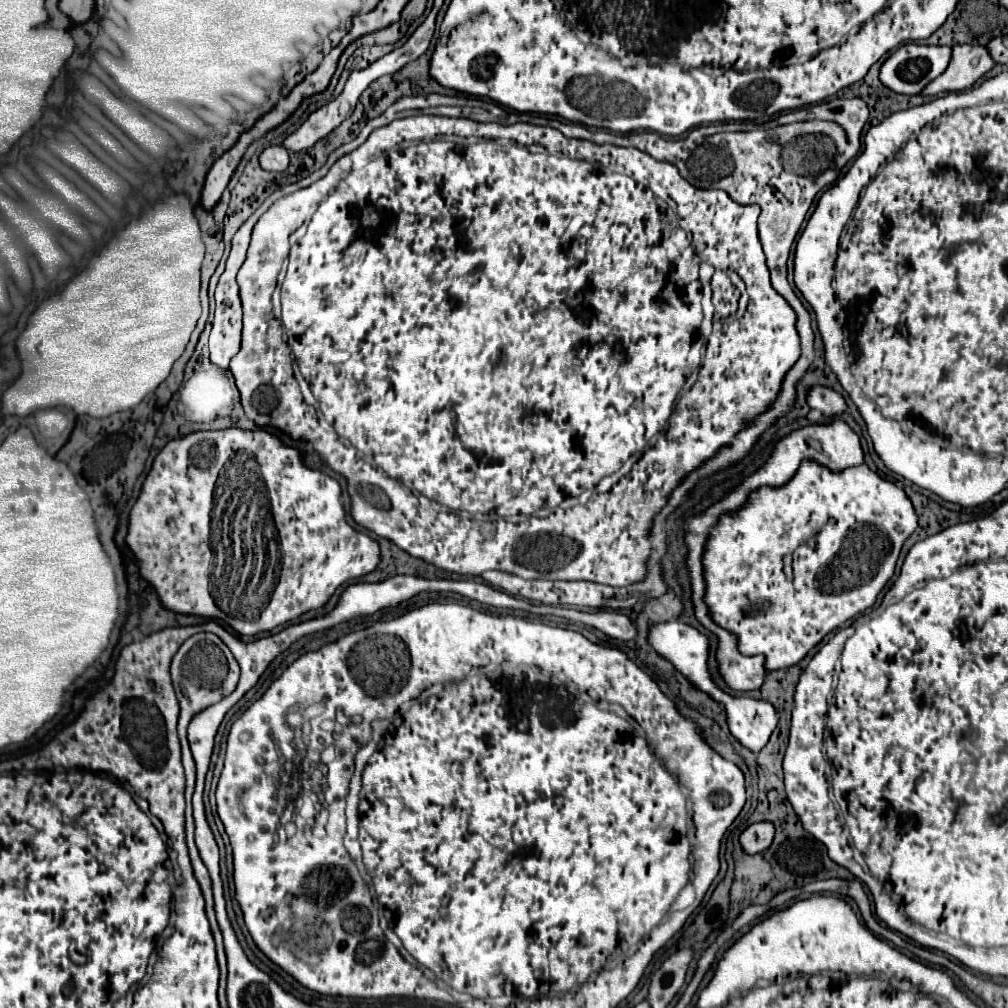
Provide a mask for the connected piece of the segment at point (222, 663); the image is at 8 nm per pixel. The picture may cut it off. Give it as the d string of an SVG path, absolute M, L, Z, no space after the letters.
M200 632L190 636L180 650L176 652L174 660L172 660L172 684L176 690L176 698L180 702L180 720L178 720L178 732L180 732L180 742L182 742L182 762L184 762L184 770L186 770L186 806L190 810L190 800L192 800L192 792L194 792L194 782L196 782L196 766L188 748L188 740L186 740L186 726L190 722L190 718L204 710L210 704L220 702L224 696L232 694L236 684L238 684L238 676L240 676L240 666L234 658L234 654L230 652L230 648L226 648L226 644L212 632Z

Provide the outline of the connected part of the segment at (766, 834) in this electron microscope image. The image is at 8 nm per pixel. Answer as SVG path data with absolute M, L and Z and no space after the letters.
M758 822L758 824L752 824L748 826L742 836L740 836L740 844L742 848L748 852L748 854L758 854L758 852L764 852L766 848L770 848L772 840L774 840L774 824L770 822Z

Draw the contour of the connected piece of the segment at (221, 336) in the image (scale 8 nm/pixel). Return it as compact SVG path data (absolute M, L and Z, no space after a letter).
M232 248L226 270L220 276L218 288L216 288L216 314L214 314L214 324L210 332L210 362L216 364L218 368L228 368L230 358L240 350L240 330L242 330L242 304L238 298L238 284L236 284L236 272L240 270L242 262L246 260L246 250L248 248Z

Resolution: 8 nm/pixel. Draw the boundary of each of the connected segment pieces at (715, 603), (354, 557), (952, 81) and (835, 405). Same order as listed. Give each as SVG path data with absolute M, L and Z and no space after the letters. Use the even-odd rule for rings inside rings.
M810 460L802 462L796 476L782 488L760 488L750 496L750 502L736 512L734 516L722 516L718 526L712 528L708 534L708 544L706 544L706 554L704 554L704 576L706 576L706 604L712 612L714 622L718 622L722 628L738 634L738 648L746 656L756 656L764 654L766 656L766 670L778 670L778 668L788 668L792 664L798 664L810 648L814 648L826 634L842 626L846 620L862 614L864 610L872 608L876 604L878 594L884 590L888 580L894 576L896 560L902 550L902 544L906 538L916 530L918 518L914 514L912 502L904 494L904 490L896 484L881 478L876 472L873 472L868 466L856 466L848 468L840 474L830 472L828 468L822 468ZM792 554L792 574L794 580L786 580L782 576L782 556Z
M228 428L228 430L194 432L184 438L176 438L172 442L168 442L160 450L160 454L154 458L152 470L148 472L148 476L144 480L142 494L130 512L130 526L128 526L126 542L132 548L132 552L136 554L136 558L140 560L140 574L156 588L164 608L178 612L178 614L198 614L204 618L222 620L222 622L230 624L240 636L254 636L258 632L268 632L288 620L294 620L308 610L322 608L330 600L330 596L334 594L334 590L338 586L342 586L348 580L360 578L366 572L376 568L378 560L380 560L380 548L364 532L356 532L352 526L348 526L340 492L342 492L340 484L334 478L328 478L320 470L304 468L300 452L296 448L284 446L276 436L268 434L266 430L244 432L240 428Z
M958 44L952 48L952 60L948 70L938 76L922 94L942 94L942 92L960 92L972 88L976 80L980 80L988 70L994 68L994 58L990 56L986 46L970 46Z
M816 386L810 390L808 404L810 404L810 408L820 410L826 418L834 418L834 416L844 414L848 410L846 400L838 392L824 388L824 386Z

